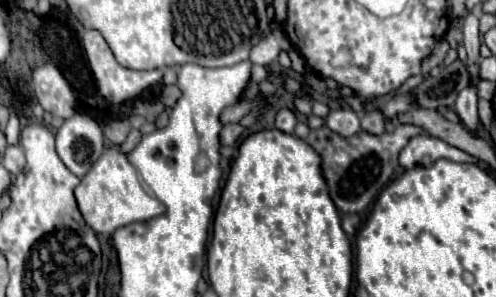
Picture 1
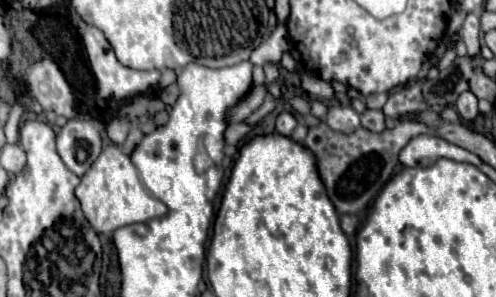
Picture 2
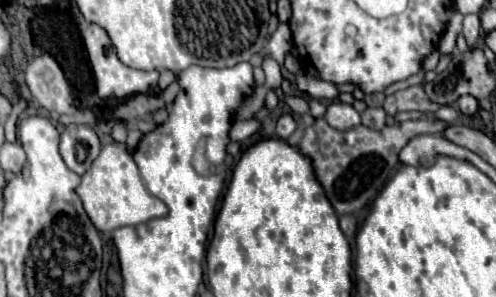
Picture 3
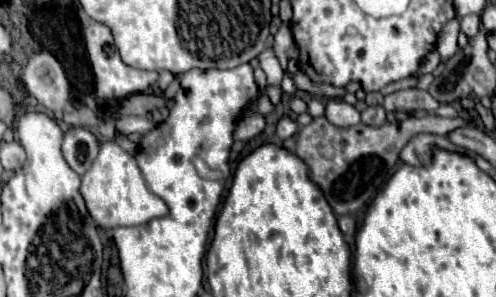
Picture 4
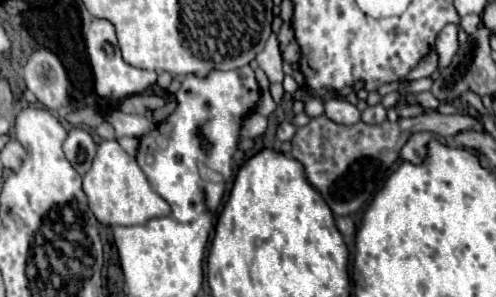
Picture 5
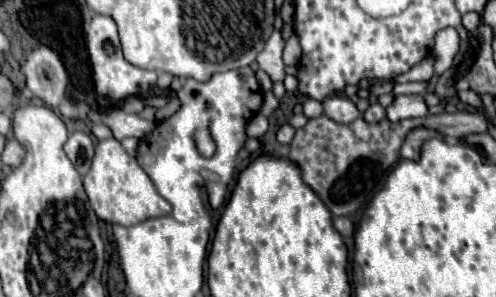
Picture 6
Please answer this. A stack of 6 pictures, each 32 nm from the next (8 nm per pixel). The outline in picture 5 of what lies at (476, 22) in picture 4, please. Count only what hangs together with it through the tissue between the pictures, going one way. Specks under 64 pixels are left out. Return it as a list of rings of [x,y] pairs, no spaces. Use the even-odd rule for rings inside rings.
[[[468,14],[468,16],[464,16],[464,18],[460,20],[460,26],[462,26],[462,30],[464,30],[468,36],[470,36],[472,32],[476,32],[478,24],[480,24],[480,16],[478,16],[478,14]]]

